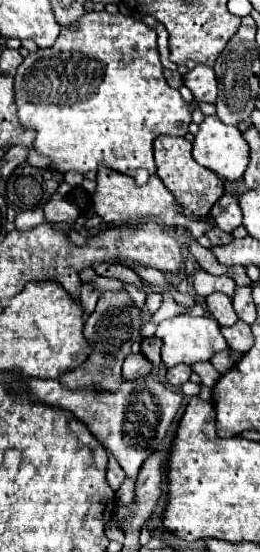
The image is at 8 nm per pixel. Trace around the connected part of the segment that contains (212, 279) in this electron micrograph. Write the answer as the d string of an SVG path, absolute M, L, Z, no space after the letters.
M197 270L193 274L193 288L199 296L209 296L213 292L223 292L227 296L233 296L235 290L235 280L229 276L213 276L205 270Z

